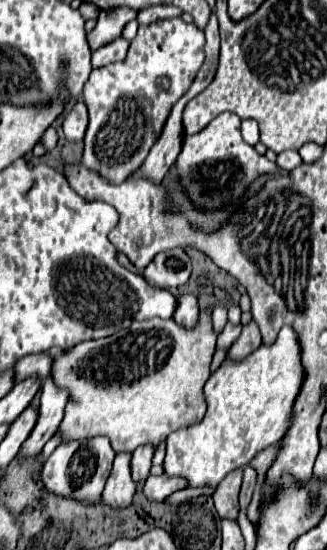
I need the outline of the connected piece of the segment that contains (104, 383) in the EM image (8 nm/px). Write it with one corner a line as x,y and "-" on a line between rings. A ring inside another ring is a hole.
208,314
200,316
200,322
196,328
192,330
184,330
180,326
176,326
174,320
162,320
162,318
154,318
154,320
144,320
144,322
134,322
130,326
130,332
124,334
122,338
116,336
108,336
108,338
98,338
98,340
84,340
76,346
72,346
70,350
64,350
60,356
56,356
52,360
52,380
58,388
68,390
68,402
66,402
66,412
64,418
58,426
58,434
62,434
62,442
72,442
72,440
88,440
94,436
108,436
110,444
114,448
114,452
132,452
138,446
150,444
150,446
158,446
160,442
164,442
168,438
170,432
180,430
180,428
188,428
192,424
198,424
204,418
206,412
206,402
204,402
204,394
202,394
202,386
210,376
210,360
214,354
214,346
216,346
216,334
212,332
212,322

